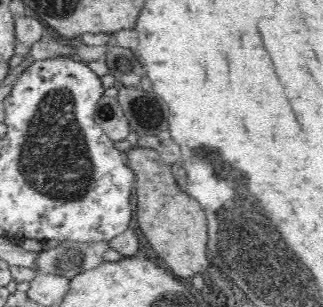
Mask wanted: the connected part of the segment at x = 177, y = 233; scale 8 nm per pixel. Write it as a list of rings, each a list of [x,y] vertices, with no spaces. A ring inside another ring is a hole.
[[[137,144],[124,152],[124,164],[134,175],[136,222],[151,248],[169,264],[170,270],[182,278],[190,278],[195,271],[208,268],[204,246],[207,238],[207,215],[203,205],[189,198],[175,183],[164,152]]]

